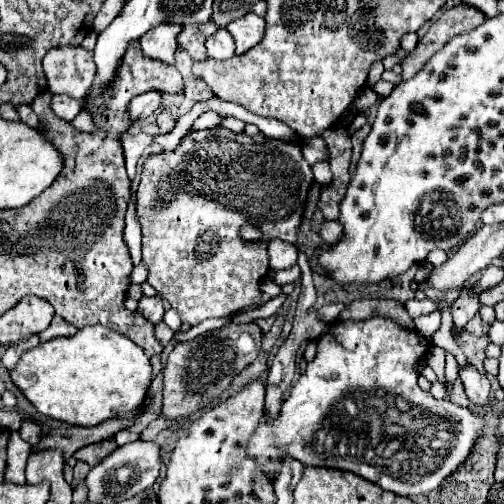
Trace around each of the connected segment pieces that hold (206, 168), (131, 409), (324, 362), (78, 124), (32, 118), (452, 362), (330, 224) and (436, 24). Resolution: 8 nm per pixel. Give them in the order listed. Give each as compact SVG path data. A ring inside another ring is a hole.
M212 128L212 130L194 130L190 134L186 134L182 138L182 142L178 144L178 148L174 150L164 150L158 154L148 156L144 168L142 168L142 180L138 186L138 200L136 200L136 216L138 222L142 226L142 264L148 268L148 284L160 294L164 296L172 308L176 308L180 312L182 322L194 326L200 324L208 318L222 318L228 316L244 306L256 304L260 300L260 288L258 284L262 282L262 278L268 272L268 242L272 238L280 238L280 240L288 240L288 242L296 242L296 230L300 226L300 218L302 218L302 210L304 210L304 200L308 194L308 186L314 180L312 176L312 168L310 164L302 158L300 152L300 144L296 142L282 142L282 140L270 140L264 134L258 136L248 136L248 134L234 134L228 132L226 128ZM244 222L256 224L260 228L262 238L258 242L246 242L240 238L240 228L244 226Z
M84 326L70 338L54 338L22 354L16 368L10 372L12 382L24 392L24 396L34 404L40 414L54 420L68 422L70 426L98 426L110 418L132 420L136 410L140 410L150 396L152 384L152 364L144 350L134 344L124 334L118 334L104 326Z
M368 318L368 320L362 320L362 322L332 322L328 324L328 328L320 334L318 338L318 354L316 358L308 364L306 372L300 376L300 380L290 388L290 394L286 396L284 400L284 406L280 410L280 416L272 422L272 424L266 424L262 422L260 428L256 430L254 438L250 440L248 444L248 454L252 458L258 460L260 468L276 478L278 476L278 470L280 470L280 464L278 460L282 458L282 454L288 454L296 460L300 460L302 464L306 466L330 466L330 468L340 468L340 470L348 470L348 472L354 472L394 494L400 494L400 496L418 496L418 494L428 494L432 490L436 490L448 476L452 476L452 472L456 472L456 468L460 468L460 464L464 460L468 460L468 456L472 454L472 448L476 446L476 442L480 442L480 438L484 438L484 416L478 416L476 412L472 412L470 408L466 406L460 406L460 404L454 404L452 400L436 400L428 390L422 390L418 386L418 374L414 370L414 363L418 363L422 358L428 354L428 344L422 336L414 334L414 332L406 332L404 328L400 328L394 320L388 320L388 318Z
M80 112L70 124L72 124L74 128L82 130L82 132L96 132L96 130L98 130L96 124L94 124L94 120L92 120L92 116L90 116L88 112Z
M18 106L16 110L18 110L20 120L22 120L24 124L28 124L30 128L38 128L38 118L36 118L36 114L32 112L30 106Z
M448 354L446 356L446 380L448 380L448 384L454 384L456 378L458 378L458 362L454 356Z
M324 220L324 222L320 224L320 230L318 230L318 234L320 234L320 238L322 238L324 244L338 240L340 232L342 232L342 226L340 226L336 220Z
M454 6L448 12L444 12L438 20L432 22L432 26L428 28L428 32L424 34L424 38L420 38L418 46L414 48L414 52L410 52L404 60L402 60L402 80L410 80L426 62L428 58L440 50L450 38L462 34L462 32L470 32L472 28L480 26L484 22L484 14L478 12L472 6Z

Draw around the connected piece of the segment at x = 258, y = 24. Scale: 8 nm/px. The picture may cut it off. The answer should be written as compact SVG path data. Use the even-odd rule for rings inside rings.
M248 12L246 16L234 20L232 24L226 26L226 30L234 36L236 40L236 54L244 54L252 46L260 44L266 32L266 20L256 16L254 12Z

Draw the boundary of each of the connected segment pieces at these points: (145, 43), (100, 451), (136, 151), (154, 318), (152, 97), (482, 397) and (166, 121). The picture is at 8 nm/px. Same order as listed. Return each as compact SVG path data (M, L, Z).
M176 24L156 26L156 28L152 28L152 32L146 32L140 40L144 56L174 66L176 34L178 32L180 32L180 26L176 26Z
M102 440L102 444L90 444L90 446L80 448L80 450L74 454L74 458L76 458L76 460L84 460L84 462L88 462L90 466L94 466L94 464L98 464L102 458L106 458L114 448L116 448L116 442L114 442L114 440Z
M124 132L124 134L120 134L118 142L124 146L126 170L128 170L130 180L134 180L134 176L136 176L136 162L138 162L138 158L142 156L144 148L154 142L154 136L152 136L152 134L146 134L146 132L140 132L140 134Z
M144 296L144 298L138 300L138 312L146 320L150 320L152 324L158 324L162 320L162 316L164 316L164 304L162 304L162 300L158 296L154 296L154 298Z
M154 90L132 98L132 100L130 100L130 106L128 106L130 120L132 120L132 122L138 122L138 120L148 118L152 112L158 110L160 100L162 100L162 94L160 94L160 92L154 92Z
M466 364L460 370L460 380L466 388L466 396L470 402L474 402L474 404L486 404L488 402L490 380L486 378L484 372L478 372L476 366L472 366L472 364Z
M162 110L162 112L158 114L156 121L157 125L165 132L170 132L176 124L176 120L170 113L170 110Z

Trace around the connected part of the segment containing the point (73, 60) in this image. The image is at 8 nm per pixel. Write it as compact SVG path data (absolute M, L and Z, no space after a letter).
M82 46L54 48L44 56L44 72L46 72L46 80L48 80L48 90L52 94L68 94L76 100L82 100L82 96L86 94L86 90L90 88L96 75L93 52Z

